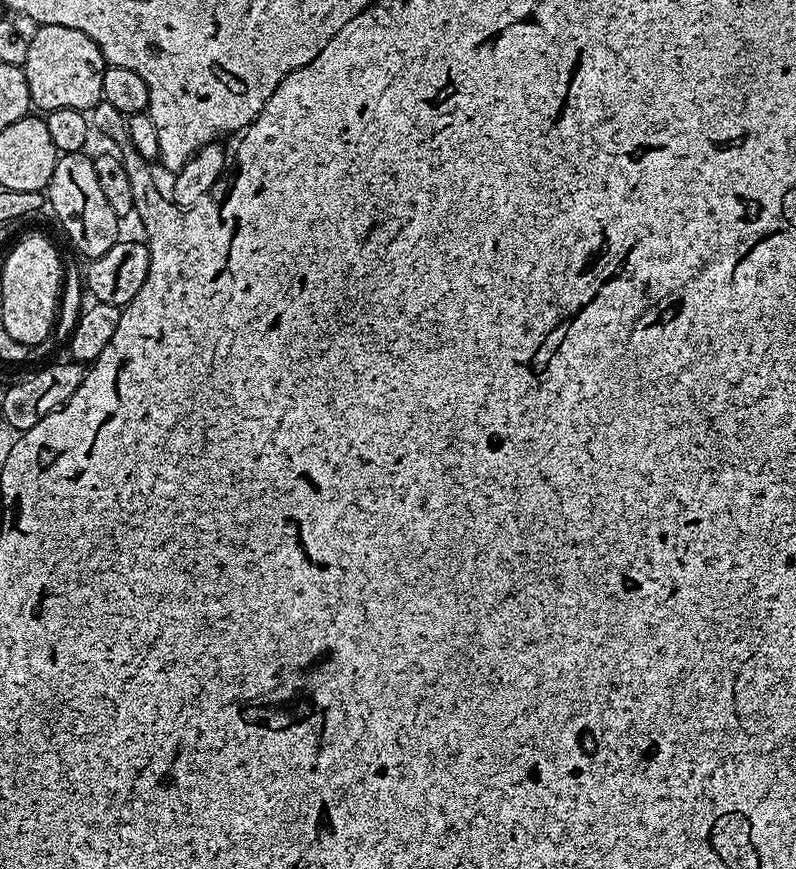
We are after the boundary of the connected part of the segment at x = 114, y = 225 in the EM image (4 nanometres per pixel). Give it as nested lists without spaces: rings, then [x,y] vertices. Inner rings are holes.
[[[69,152],[61,155],[54,166],[54,174],[46,189],[46,200],[52,204],[52,212],[60,219],[66,235],[72,244],[87,258],[95,258],[106,254],[110,246],[121,239],[121,217],[110,210],[110,202],[106,202],[106,194],[102,194],[102,185],[98,183],[98,174],[92,165],[93,157],[84,152]]]

